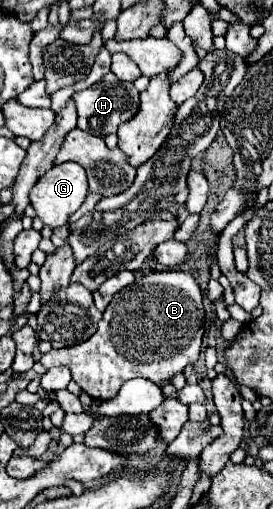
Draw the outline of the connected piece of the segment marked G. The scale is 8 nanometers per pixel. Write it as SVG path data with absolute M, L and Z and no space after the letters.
M75 162L55 164L51 170L47 170L43 174L43 178L39 178L39 182L29 192L29 200L31 200L31 206L35 208L37 216L41 218L43 224L47 224L51 228L67 224L69 214L73 214L83 204L85 196L87 196L87 176L85 176L85 170L81 166L77 166Z

